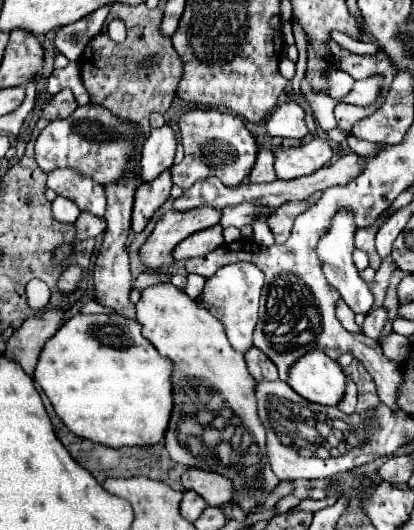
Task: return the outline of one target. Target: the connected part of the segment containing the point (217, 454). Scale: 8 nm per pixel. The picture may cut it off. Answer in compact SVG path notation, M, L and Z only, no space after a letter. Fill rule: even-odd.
M156 283L156 285L152 285L152 287L146 287L144 291L142 291L142 295L140 295L140 301L136 303L136 315L138 315L138 321L140 321L140 325L142 325L142 335L148 339L148 341L152 341L152 345L158 349L158 353L160 355L164 355L164 357L168 357L170 361L172 361L172 375L170 375L170 381L172 381L172 395L174 395L174 409L172 409L172 415L170 415L170 423L168 423L168 429L166 429L166 435L164 435L164 445L166 445L166 449L168 449L168 453L170 453L170 459L172 461L176 461L176 463L182 463L182 465L186 465L186 467L198 467L198 469L204 469L204 471L214 471L214 473L220 473L220 475L224 475L224 477L228 477L228 479L232 479L234 481L234 485L236 485L236 493L234 493L234 497L232 499L236 499L240 505L242 505L242 509L244 509L244 513L248 513L248 511L252 511L254 509L254 505L258 505L258 503L262 503L266 497L268 497L268 493L278 485L278 481L276 481L276 475L272 473L272 469L270 469L270 465L268 465L268 457L266 457L266 451L264 451L264 445L266 445L266 435L264 435L264 427L262 427L262 423L260 423L260 419L258 419L258 413L256 413L256 397L254 397L254 389L252 389L252 385L256 385L256 381L252 379L252 375L248 373L248 369L246 369L246 361L244 361L244 355L242 353L238 353L236 349L232 349L232 345L228 343L228 339L226 339L226 333L224 333L224 325L208 311L208 309L204 309L204 307L200 307L194 299L190 299L184 291L180 291L180 289L176 289L172 283ZM202 427L210 427L210 437L208 437L208 443L216 443L216 445L208 445L208 443L198 443L198 441L202 441L202 433L204 433L204 429ZM188 437L198 437L198 441L196 443L188 443Z

